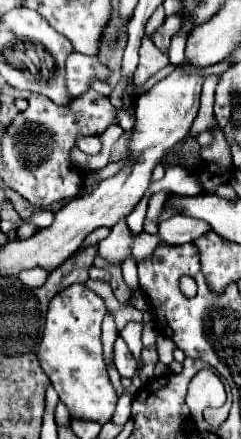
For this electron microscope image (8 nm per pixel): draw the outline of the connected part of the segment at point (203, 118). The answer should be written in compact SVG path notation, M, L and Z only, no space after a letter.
M208 76L204 80L204 88L202 88L202 98L200 98L200 112L192 124L190 134L196 136L202 130L208 128L220 128L216 126L216 116L214 116L214 90L216 90L216 78L218 76Z

